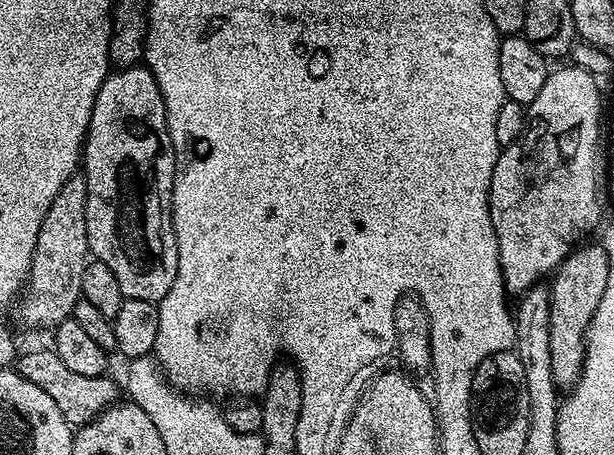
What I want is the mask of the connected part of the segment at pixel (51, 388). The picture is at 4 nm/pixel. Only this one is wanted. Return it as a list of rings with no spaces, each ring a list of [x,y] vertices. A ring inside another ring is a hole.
[[[52,349],[23,350],[16,360],[16,370],[25,379],[32,381],[32,385],[40,385],[40,389],[44,389],[44,393],[48,393],[48,397],[56,401],[60,413],[64,413],[64,421],[68,421],[74,429],[92,422],[101,411],[113,407],[120,399],[118,387],[110,377],[106,375],[83,377],[82,374],[68,369],[68,365],[64,365],[64,361],[60,361],[60,357]]]

